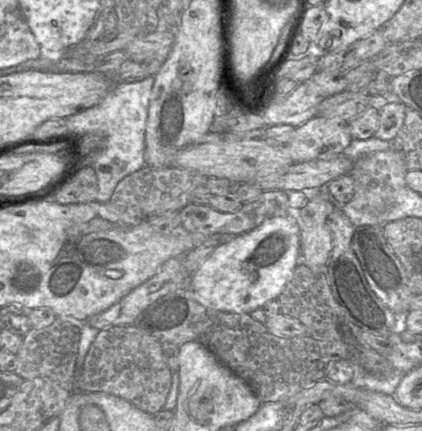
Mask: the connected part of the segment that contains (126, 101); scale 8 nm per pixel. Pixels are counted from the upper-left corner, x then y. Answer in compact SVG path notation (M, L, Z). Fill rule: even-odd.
M154 76L136 82L116 82L106 97L97 105L65 118L70 132L80 137L93 133L104 137L104 147L94 154L94 169L98 194L96 201L109 202L118 183L129 174L146 166L144 158L145 129Z

